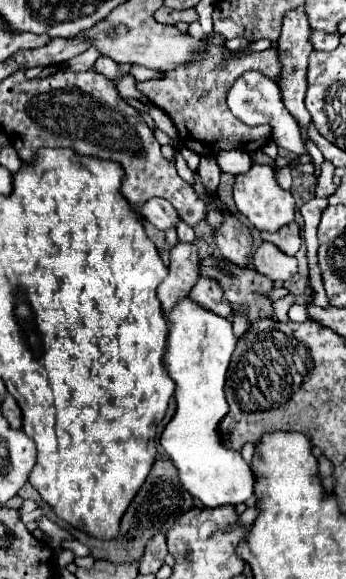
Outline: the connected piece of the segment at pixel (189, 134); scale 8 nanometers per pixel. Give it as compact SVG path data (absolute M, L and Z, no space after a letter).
M210 33L202 41L208 45L204 61L192 61L192 65L180 65L180 69L164 71L164 77L160 79L138 81L136 89L172 119L172 123L178 129L178 137L190 151L196 151L198 155L204 157L216 157L216 153L220 151L206 151L216 145L222 147L224 151L228 149L258 151L260 147L272 141L270 125L248 127L242 121L238 121L226 105L226 95L230 85L236 83L236 77L242 77L246 71L266 73L268 77L272 77L272 81L280 83L280 57L276 53L276 47L270 47L260 53L236 53L224 49L224 37L220 37L220 33Z

